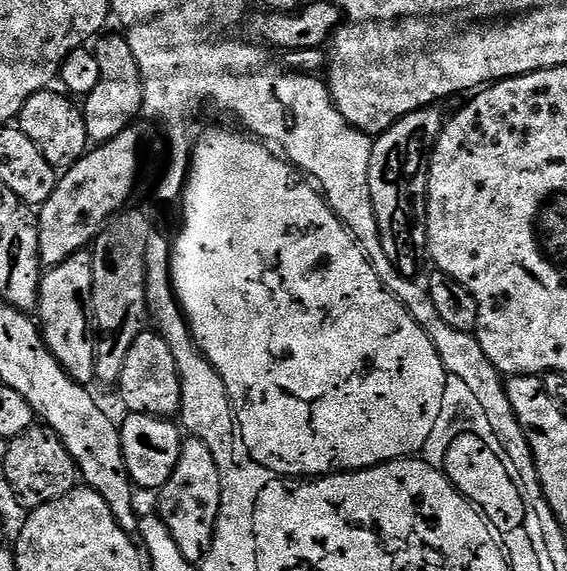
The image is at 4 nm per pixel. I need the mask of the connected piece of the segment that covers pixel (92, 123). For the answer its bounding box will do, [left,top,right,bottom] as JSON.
[81,36,145,143]

